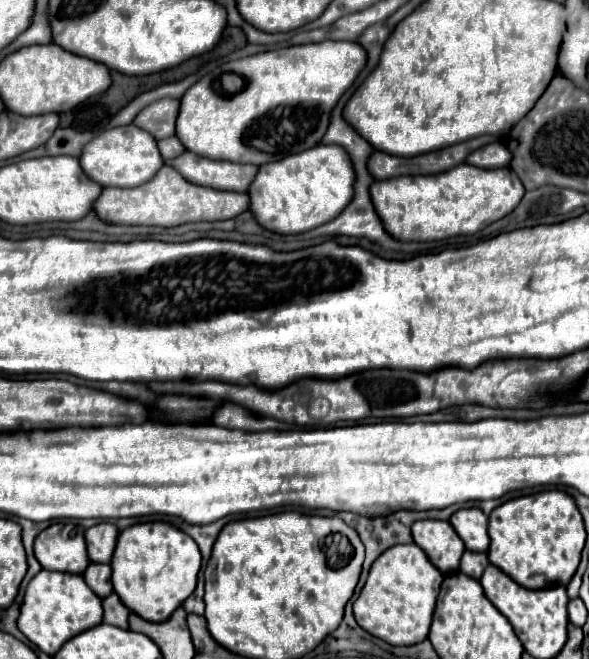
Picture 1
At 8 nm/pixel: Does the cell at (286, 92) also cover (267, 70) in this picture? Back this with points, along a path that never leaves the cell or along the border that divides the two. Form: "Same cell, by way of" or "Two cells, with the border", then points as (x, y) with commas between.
Same cell, by way of (282, 70)

